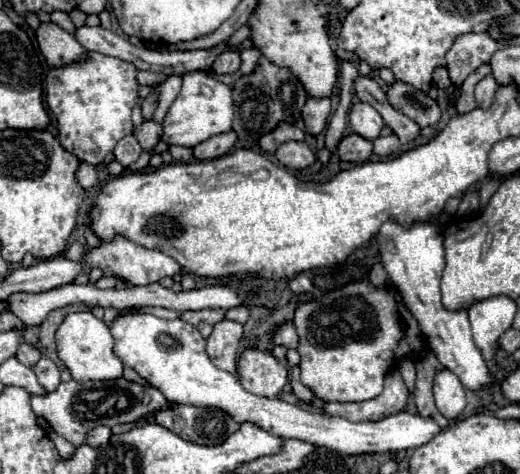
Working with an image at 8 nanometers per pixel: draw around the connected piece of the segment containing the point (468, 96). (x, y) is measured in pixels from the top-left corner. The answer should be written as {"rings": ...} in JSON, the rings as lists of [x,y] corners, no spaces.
{"rings":[[[484,63],[484,65],[480,65],[476,71],[472,71],[472,75],[468,75],[468,79],[466,79],[464,85],[462,85],[462,97],[460,97],[458,103],[456,103],[458,113],[468,113],[468,111],[472,111],[472,109],[476,107],[476,103],[474,103],[474,87],[476,87],[476,83],[478,83],[482,77],[486,77],[486,75],[490,75],[490,73],[492,73],[490,65]]]}

